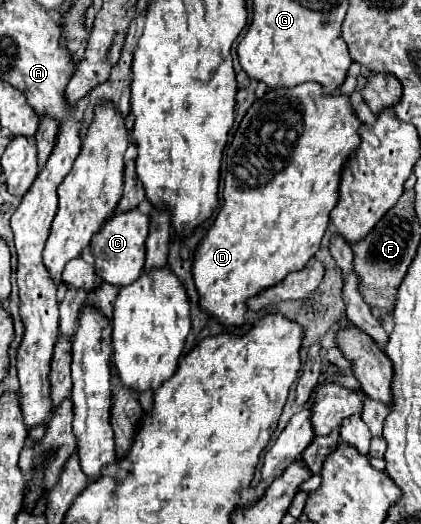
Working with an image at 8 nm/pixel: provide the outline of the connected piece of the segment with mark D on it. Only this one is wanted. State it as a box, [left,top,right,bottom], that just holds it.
[193,82,361,326]

